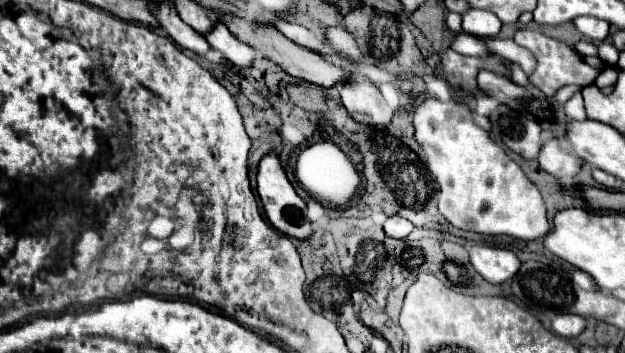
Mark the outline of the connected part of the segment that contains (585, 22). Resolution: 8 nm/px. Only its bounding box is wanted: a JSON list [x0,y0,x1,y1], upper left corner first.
[573,16,609,39]

